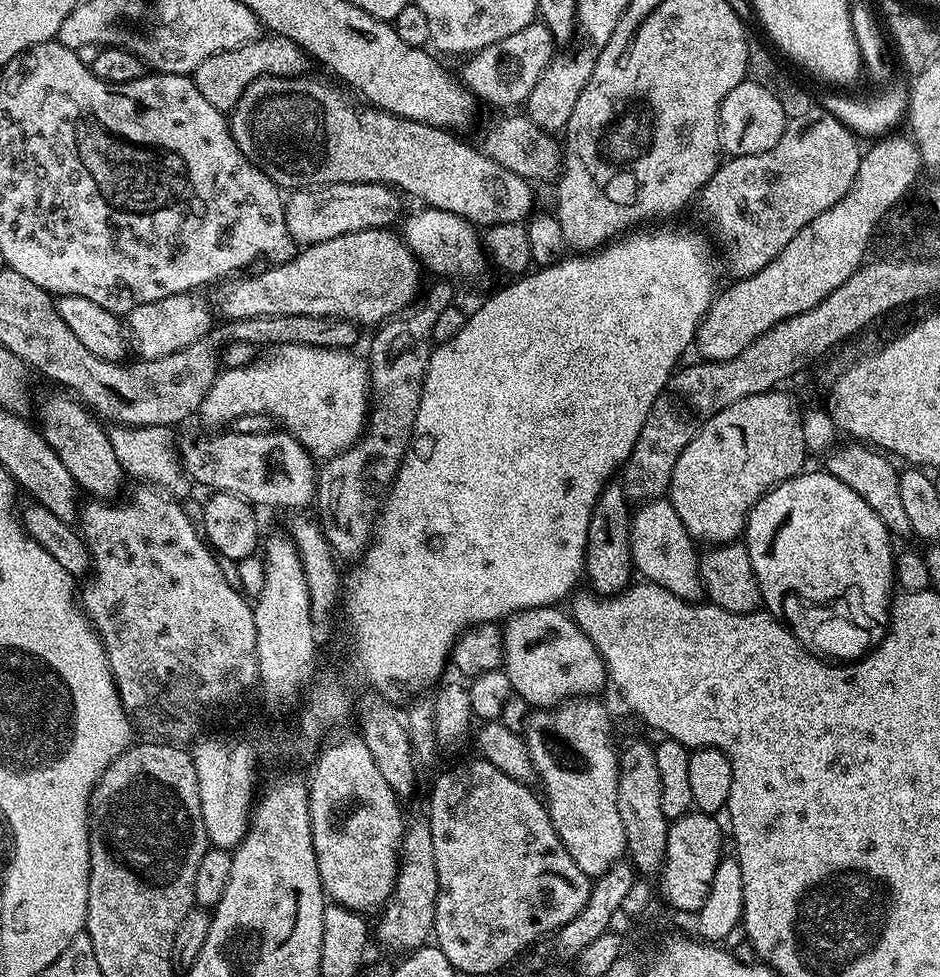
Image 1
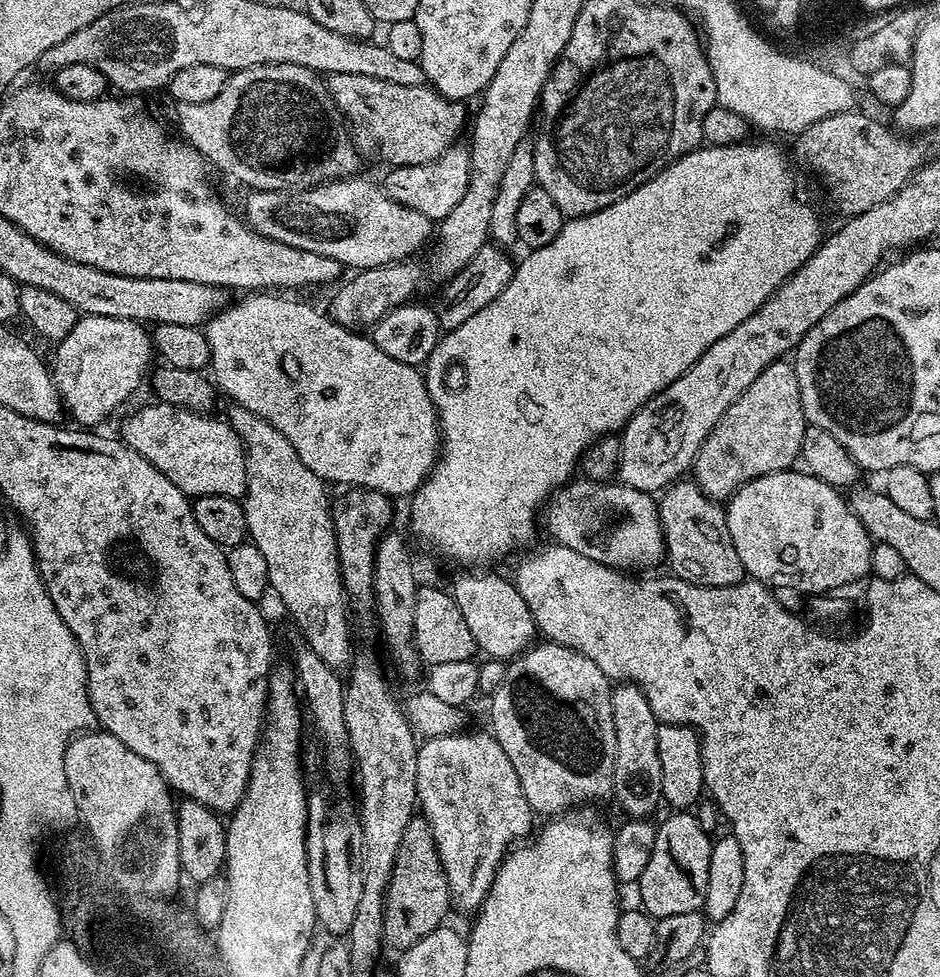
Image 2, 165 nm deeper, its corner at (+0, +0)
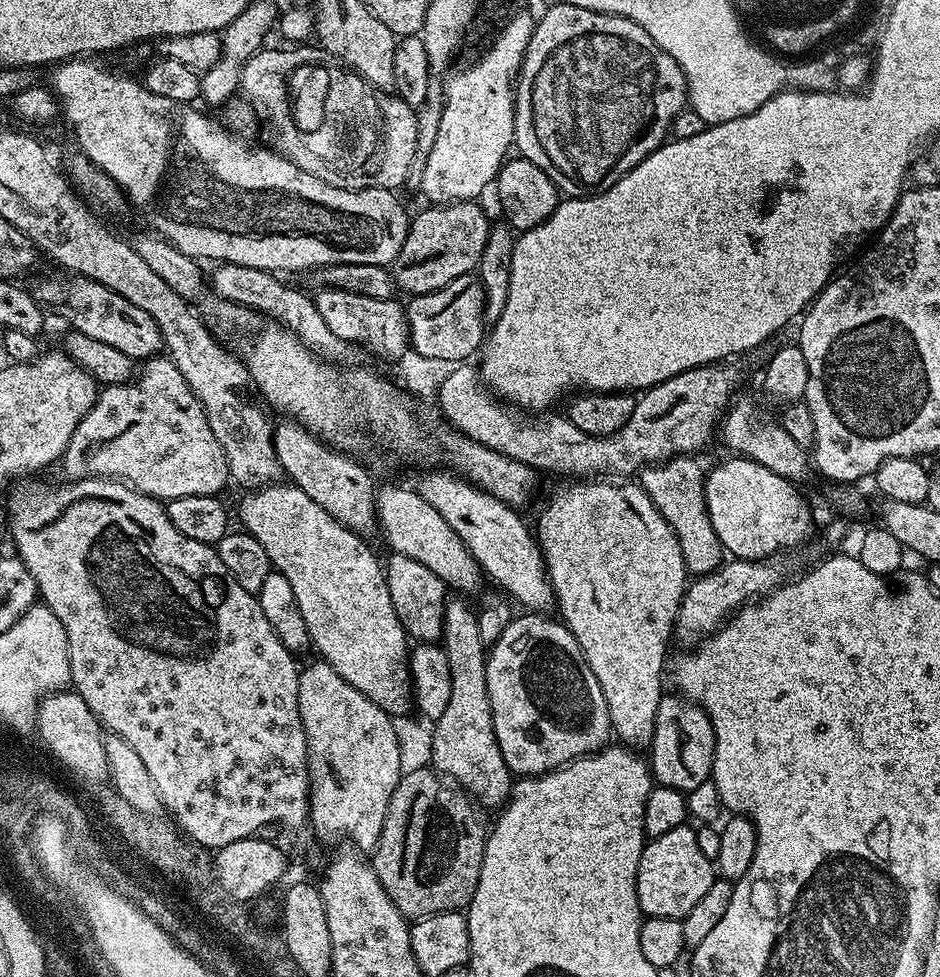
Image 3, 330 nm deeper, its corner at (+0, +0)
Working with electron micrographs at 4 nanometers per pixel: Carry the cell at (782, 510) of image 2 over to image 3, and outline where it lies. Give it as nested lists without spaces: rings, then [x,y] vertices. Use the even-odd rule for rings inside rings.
[[[728,459],[732,460],[722,461],[704,478],[706,506],[710,522],[714,526],[714,534],[718,534],[720,539],[721,549],[737,560],[767,560],[770,556],[784,554],[787,548],[796,548],[799,544],[806,543],[812,532],[812,512],[808,509],[807,502],[800,497],[800,492],[796,489],[799,487],[753,460]]]

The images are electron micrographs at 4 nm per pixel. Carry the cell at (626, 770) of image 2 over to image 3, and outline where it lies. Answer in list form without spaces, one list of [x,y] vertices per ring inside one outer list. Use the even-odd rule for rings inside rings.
[[[584,478],[579,482],[560,482],[562,484],[549,494],[544,509],[536,516],[534,535],[537,544],[540,545],[540,553],[544,555],[544,568],[548,572],[549,582],[552,583],[555,607],[557,609],[560,607],[561,614],[559,613],[559,615],[562,617],[562,623],[574,634],[590,670],[594,670],[594,678],[598,678],[598,686],[602,686],[602,698],[606,698],[606,710],[610,714],[615,739],[620,739],[617,741],[621,745],[633,750],[644,750],[651,745],[654,738],[654,722],[658,718],[658,702],[662,695],[660,679],[663,676],[665,679],[666,676],[664,651],[668,648],[668,639],[674,636],[676,615],[684,597],[684,589],[689,583],[690,573],[682,558],[682,546],[678,546],[678,538],[674,534],[674,530],[670,530],[670,522],[666,522],[666,518],[662,518],[658,506],[654,506],[654,502],[650,500],[650,494],[646,494],[646,490],[639,482],[617,482],[615,479],[612,479],[613,481],[608,479],[612,478]]]

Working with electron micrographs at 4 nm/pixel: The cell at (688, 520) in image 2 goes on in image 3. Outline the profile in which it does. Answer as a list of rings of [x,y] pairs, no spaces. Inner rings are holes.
[[[695,455],[672,456],[660,464],[650,464],[640,469],[638,482],[650,494],[650,500],[670,522],[670,530],[678,538],[678,546],[682,546],[682,558],[693,577],[705,576],[713,572],[722,563],[722,549],[718,534],[714,534],[714,526],[710,522],[710,514],[706,506],[706,490],[704,478],[706,468],[696,461]]]

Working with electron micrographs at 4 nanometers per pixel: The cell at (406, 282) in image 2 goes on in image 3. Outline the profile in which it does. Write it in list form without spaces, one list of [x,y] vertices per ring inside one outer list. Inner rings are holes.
[[[460,200],[456,204],[438,204],[424,206],[417,216],[411,217],[406,242],[402,242],[402,250],[394,261],[394,279],[401,293],[408,292],[409,297],[430,294],[459,276],[475,273],[480,267],[482,252],[486,250],[486,238],[490,234],[492,224],[481,205],[474,200]]]

